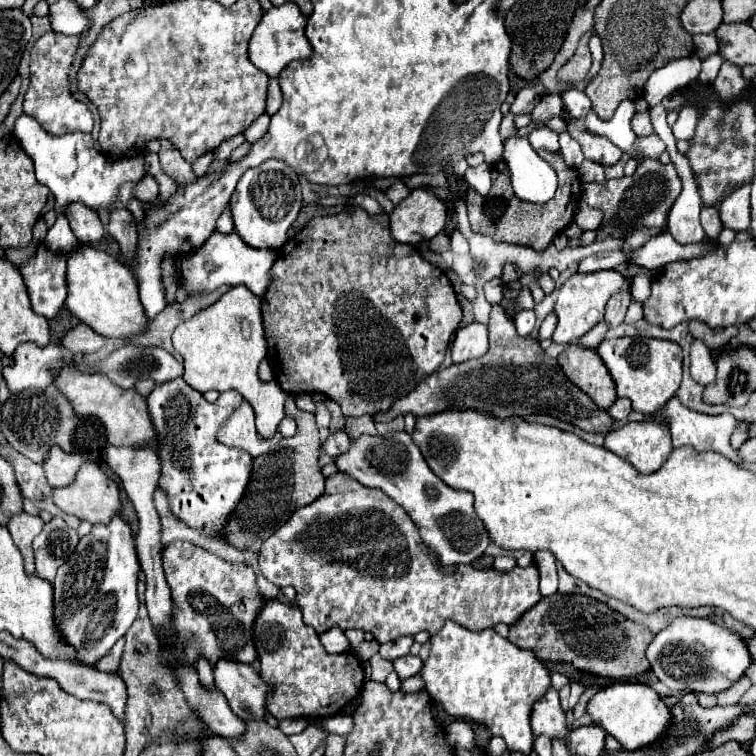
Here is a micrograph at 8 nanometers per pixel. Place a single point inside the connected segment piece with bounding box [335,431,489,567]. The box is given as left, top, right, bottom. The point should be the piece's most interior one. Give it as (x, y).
(393, 463)

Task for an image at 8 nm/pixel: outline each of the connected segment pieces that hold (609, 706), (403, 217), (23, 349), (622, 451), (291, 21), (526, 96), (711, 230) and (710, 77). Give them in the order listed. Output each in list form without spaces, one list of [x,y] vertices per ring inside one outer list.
[[[613,683],[609,687],[603,687],[587,703],[587,715],[595,725],[603,727],[611,737],[615,737],[623,749],[631,749],[631,751],[663,735],[671,719],[669,707],[649,685],[643,683]]]
[[[413,189],[391,213],[391,235],[399,243],[417,245],[433,239],[445,229],[447,209],[441,199],[427,189]]]
[[[23,343],[15,349],[13,353],[13,363],[7,363],[7,367],[3,369],[3,377],[7,381],[7,387],[13,395],[17,393],[23,393],[27,389],[33,389],[33,391],[43,391],[49,383],[51,383],[51,371],[59,367],[59,363],[63,363],[63,357],[61,357],[61,351],[59,351],[59,345],[55,343],[49,343],[47,347],[39,347],[35,343]]]
[[[631,421],[607,433],[605,449],[647,475],[663,467],[673,447],[667,425],[657,421]]]
[[[287,3],[287,5],[281,5],[281,7],[271,7],[261,23],[257,25],[251,41],[249,41],[249,59],[251,63],[265,71],[269,77],[277,77],[283,67],[287,67],[291,61],[297,61],[297,59],[307,59],[313,55],[313,47],[309,43],[309,39],[305,37],[305,23],[307,19],[303,17],[303,13],[299,11],[297,5],[293,3]]]
[[[527,85],[523,87],[513,105],[511,105],[511,113],[513,115],[523,115],[523,113],[531,113],[533,111],[533,105],[537,103],[537,93],[543,93],[543,85]]]
[[[703,207],[701,209],[701,223],[703,223],[703,229],[705,229],[705,235],[709,239],[717,239],[721,229],[723,229],[723,223],[721,223],[721,217],[719,217],[719,211],[715,207]]]
[[[719,53],[707,57],[707,59],[703,61],[703,69],[701,69],[701,73],[699,73],[699,81],[705,83],[705,85],[711,85],[711,83],[715,81],[715,77],[717,77],[717,71],[719,71],[721,63],[723,63],[723,59],[721,59]]]

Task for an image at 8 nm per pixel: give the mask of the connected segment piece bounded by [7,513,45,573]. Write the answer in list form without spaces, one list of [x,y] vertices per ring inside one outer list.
[[[19,513],[19,515],[11,517],[11,521],[7,523],[11,537],[15,537],[15,545],[23,553],[27,573],[35,573],[31,543],[39,535],[39,531],[43,531],[43,525],[45,523],[41,521],[41,517],[33,517],[33,515],[27,515],[27,513]]]

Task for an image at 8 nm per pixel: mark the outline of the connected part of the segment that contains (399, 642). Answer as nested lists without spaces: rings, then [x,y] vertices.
[[[407,635],[407,637],[399,637],[399,639],[395,639],[395,641],[383,643],[381,649],[379,649],[379,655],[381,655],[383,659],[395,661],[397,657],[407,655],[409,649],[411,649],[411,645],[413,645],[413,637],[409,637],[409,635]]]

